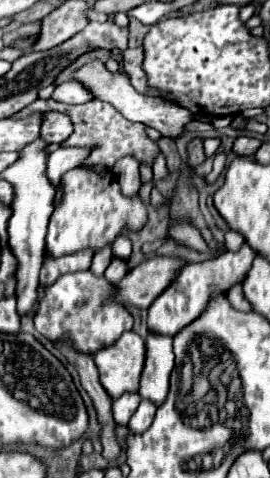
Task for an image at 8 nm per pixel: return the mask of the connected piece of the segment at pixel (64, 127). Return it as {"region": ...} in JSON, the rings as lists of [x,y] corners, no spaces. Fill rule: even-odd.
{"region":[[[45,115],[41,121],[41,139],[45,143],[63,143],[71,133],[73,125],[67,115]]]}

